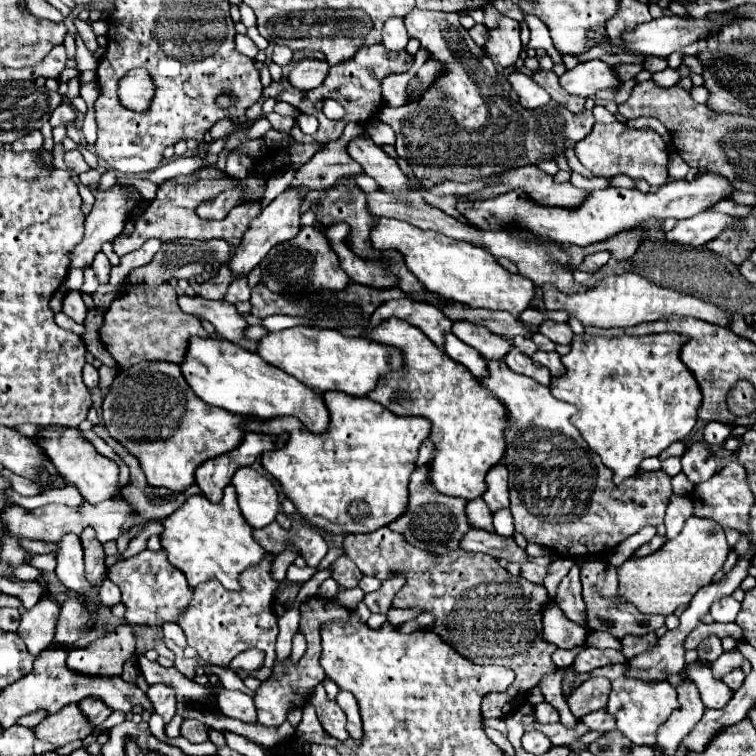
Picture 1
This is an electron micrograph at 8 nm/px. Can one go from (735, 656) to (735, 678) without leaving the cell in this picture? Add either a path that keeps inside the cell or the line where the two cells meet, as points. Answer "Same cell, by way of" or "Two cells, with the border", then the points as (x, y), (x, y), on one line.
Two cells, with the border (722, 680), (722, 678), (727, 673), (730, 673), (731, 671), (740, 668)

